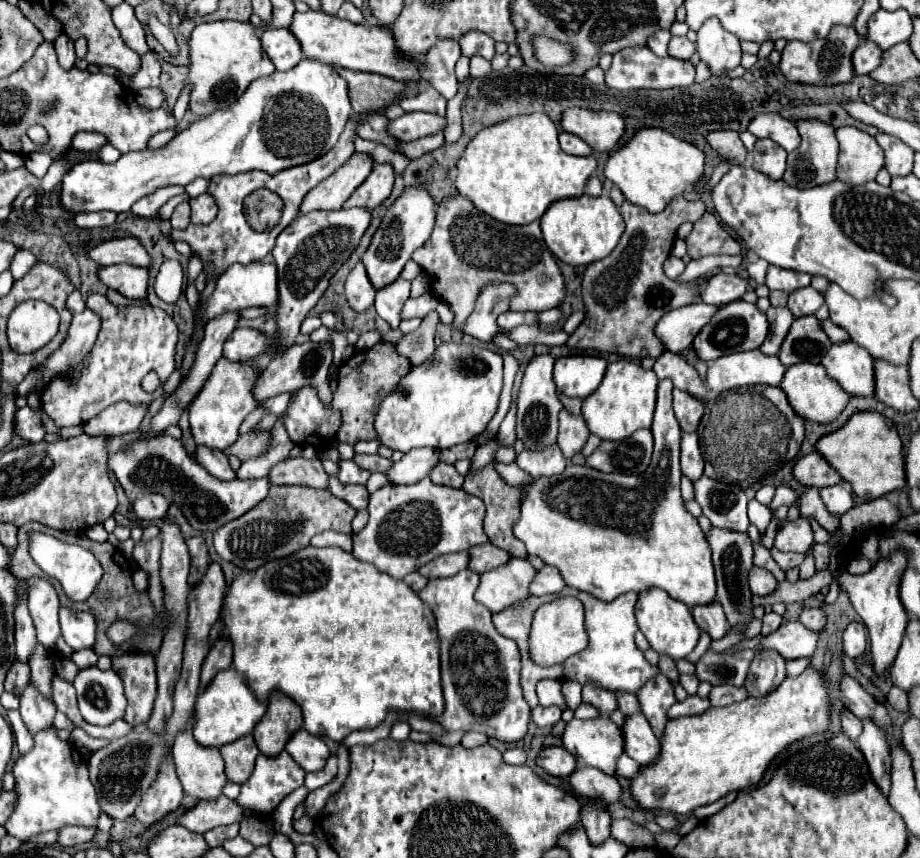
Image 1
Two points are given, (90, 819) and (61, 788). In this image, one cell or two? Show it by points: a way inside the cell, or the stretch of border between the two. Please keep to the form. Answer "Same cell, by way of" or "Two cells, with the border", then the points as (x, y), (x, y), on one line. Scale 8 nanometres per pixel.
Same cell, by way of (72, 803)

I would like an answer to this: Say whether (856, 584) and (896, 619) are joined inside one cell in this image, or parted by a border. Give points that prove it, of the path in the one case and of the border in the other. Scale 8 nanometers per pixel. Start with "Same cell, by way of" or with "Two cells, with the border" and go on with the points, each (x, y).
Same cell, by way of (879, 601), (897, 614)

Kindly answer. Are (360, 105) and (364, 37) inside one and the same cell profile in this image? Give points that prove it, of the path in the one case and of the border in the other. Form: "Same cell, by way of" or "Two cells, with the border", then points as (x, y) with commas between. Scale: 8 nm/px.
Two cells, with the border (336, 68), (376, 73), (397, 81), (406, 82)

